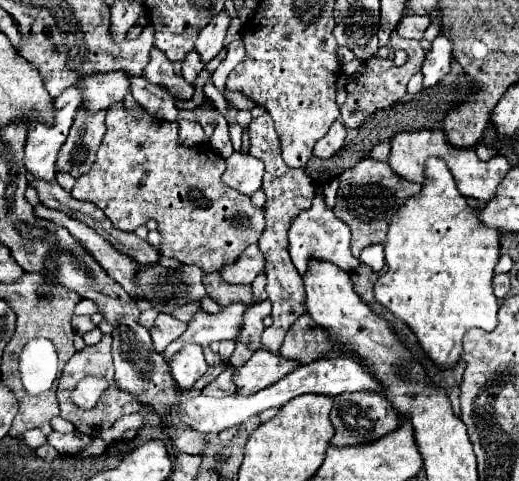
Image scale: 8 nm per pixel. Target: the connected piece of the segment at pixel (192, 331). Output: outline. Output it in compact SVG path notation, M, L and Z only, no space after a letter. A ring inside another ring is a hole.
M232 302L226 308L222 308L218 314L206 314L204 310L198 310L194 320L188 324L186 332L172 342L164 356L172 356L178 352L184 344L190 342L214 342L214 340L236 340L242 324L244 324L244 312L248 304L244 302Z

